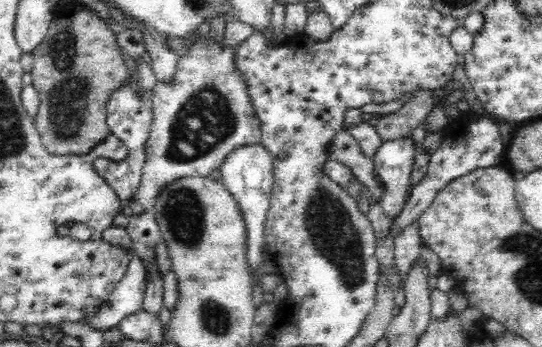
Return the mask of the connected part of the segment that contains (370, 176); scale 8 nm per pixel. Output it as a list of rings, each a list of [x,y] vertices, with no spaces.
[[[342,129],[334,135],[329,149],[326,149],[326,157],[348,167],[353,177],[361,181],[374,198],[379,199],[382,196],[382,184],[376,176],[372,160],[363,152],[359,143],[352,138],[350,132]]]

